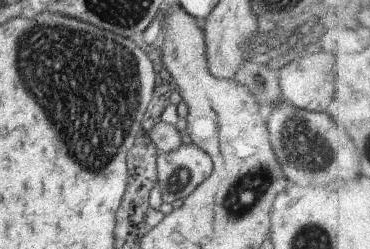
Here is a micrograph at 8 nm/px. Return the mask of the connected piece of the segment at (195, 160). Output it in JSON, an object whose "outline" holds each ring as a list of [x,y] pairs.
{"outline":[[[192,143],[174,150],[159,149],[158,186],[162,202],[184,200],[209,174],[210,157]]]}

